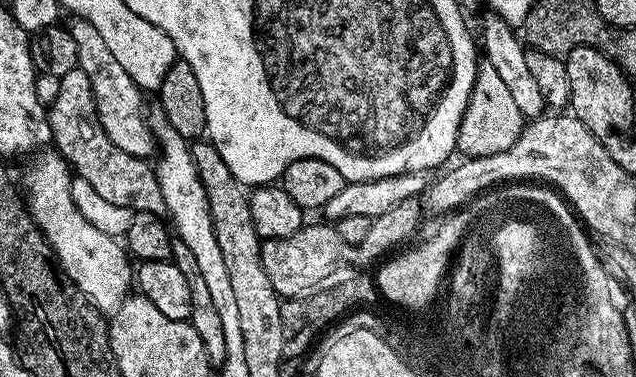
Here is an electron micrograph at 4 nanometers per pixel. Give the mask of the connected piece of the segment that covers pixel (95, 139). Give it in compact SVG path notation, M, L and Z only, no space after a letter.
M78 67L59 78L58 85L60 90L56 93L56 102L48 109L55 152L68 162L75 176L90 183L90 187L94 187L94 191L98 191L106 203L114 203L114 207L126 207L133 214L163 214L162 187L158 187L155 168L147 160L126 155L126 151L110 143L110 135L106 135L96 114L90 79Z

